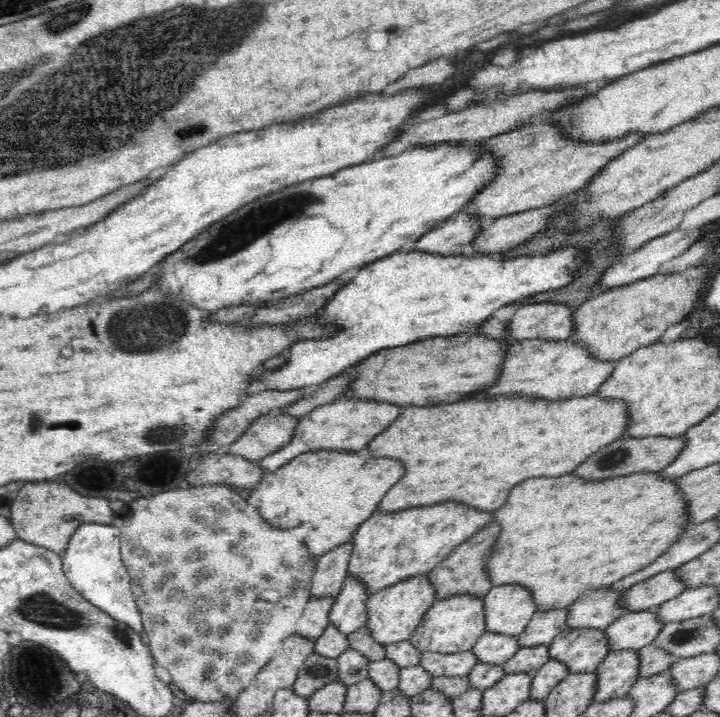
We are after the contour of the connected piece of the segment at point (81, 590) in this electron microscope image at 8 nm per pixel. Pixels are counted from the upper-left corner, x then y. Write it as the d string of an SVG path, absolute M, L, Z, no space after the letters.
M113 523L81 524L62 554L63 571L70 584L86 601L107 612L117 622L122 621L142 634L141 614L132 597L130 576L121 559L120 538L120 530Z

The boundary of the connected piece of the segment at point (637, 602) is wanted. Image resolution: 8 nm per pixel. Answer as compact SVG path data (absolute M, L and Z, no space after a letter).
M675 569L665 570L624 591L620 605L626 609L626 612L652 610L676 598L678 594L684 592L684 589L686 585Z

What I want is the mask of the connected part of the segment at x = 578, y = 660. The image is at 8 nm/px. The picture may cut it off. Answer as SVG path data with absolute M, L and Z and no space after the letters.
M565 627L548 644L548 656L562 661L570 673L596 670L609 652L606 631L599 628Z

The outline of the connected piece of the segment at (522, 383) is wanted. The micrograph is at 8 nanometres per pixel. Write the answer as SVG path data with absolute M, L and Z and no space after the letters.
M569 339L514 341L506 352L498 380L490 388L486 388L484 394L480 394L478 398L492 399L500 395L530 394L546 400L556 400L584 394L596 395L600 384L608 380L616 369L616 364L617 362L595 360L595 356L590 355L586 347L573 344Z

